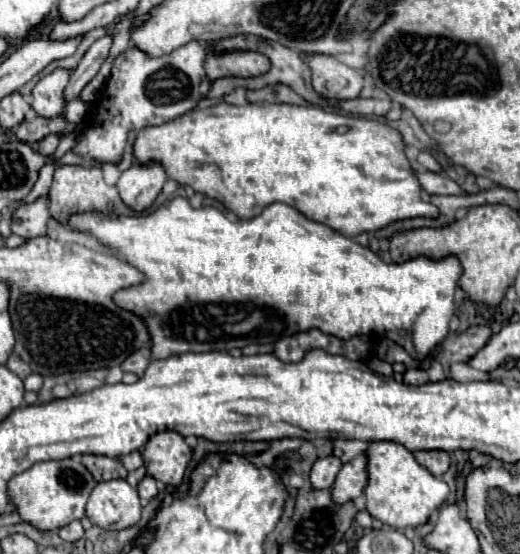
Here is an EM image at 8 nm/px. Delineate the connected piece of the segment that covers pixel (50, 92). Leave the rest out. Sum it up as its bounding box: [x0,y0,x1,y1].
[32,70,70,118]

